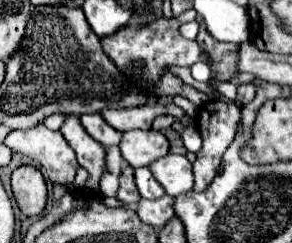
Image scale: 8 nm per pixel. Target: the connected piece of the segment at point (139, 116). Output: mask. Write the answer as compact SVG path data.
M158 102L154 104L146 104L146 106L138 106L138 108L124 108L124 110L104 110L100 112L102 118L116 130L120 132L128 132L134 128L152 128L152 122L156 116L162 114L170 114L174 118L182 118L184 112L170 104L170 106L162 106Z

